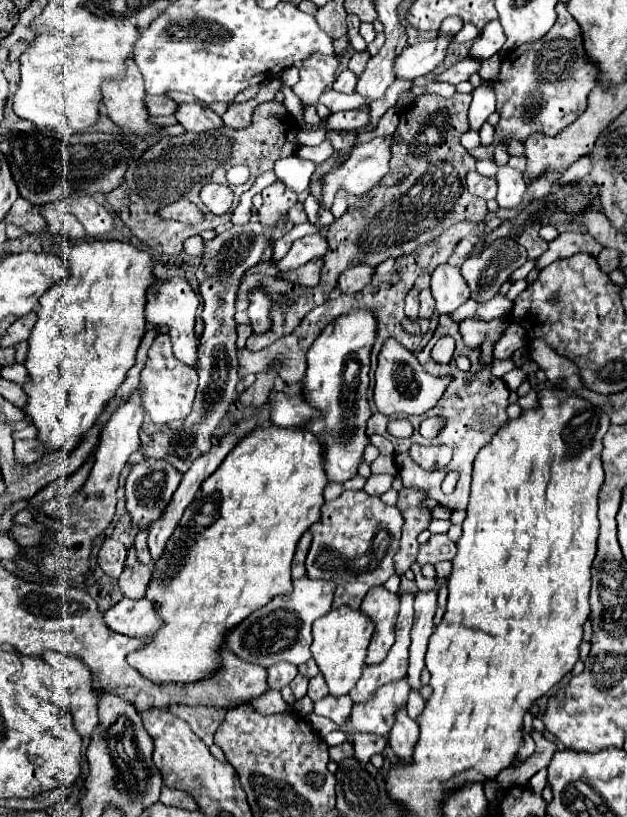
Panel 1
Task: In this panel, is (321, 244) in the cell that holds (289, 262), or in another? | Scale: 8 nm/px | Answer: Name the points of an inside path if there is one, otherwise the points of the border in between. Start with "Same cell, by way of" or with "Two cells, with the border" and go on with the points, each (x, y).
Same cell, by way of (305, 254)

